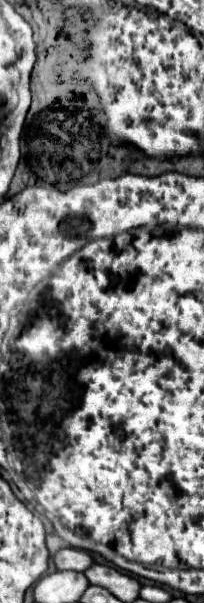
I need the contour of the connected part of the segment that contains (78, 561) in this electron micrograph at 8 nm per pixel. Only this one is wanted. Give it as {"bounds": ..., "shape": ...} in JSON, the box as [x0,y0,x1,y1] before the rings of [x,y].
{"bounds":[54,547,94,571],"shape":[[[66,547],[66,549],[60,549],[56,555],[54,555],[54,563],[56,563],[56,569],[60,571],[66,571],[66,569],[72,569],[72,571],[86,571],[88,567],[94,565],[94,559],[88,551],[84,549],[74,549],[74,547]]]}

